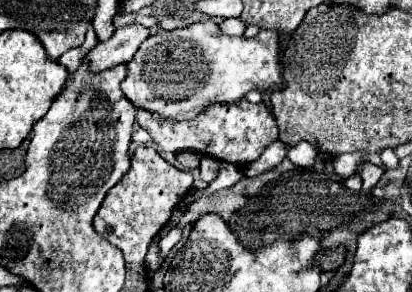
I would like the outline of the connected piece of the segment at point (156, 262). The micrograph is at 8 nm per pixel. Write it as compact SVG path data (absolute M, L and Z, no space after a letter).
M154 238L154 240L152 240L152 244L150 244L150 248L148 248L148 254L146 254L146 266L148 266L150 270L158 270L158 268L162 266L162 260L160 260L160 256L158 256L158 240L160 240L160 238Z

